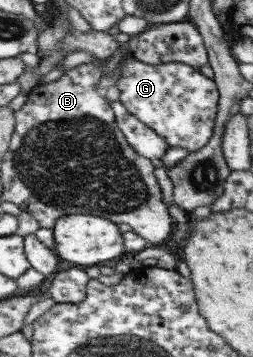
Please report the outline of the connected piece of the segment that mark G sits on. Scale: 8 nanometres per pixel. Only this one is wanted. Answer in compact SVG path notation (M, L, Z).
M128 57L115 85L129 113L162 135L171 148L185 147L190 153L198 152L211 141L220 107L220 88L214 78L205 77L192 64L148 64Z

